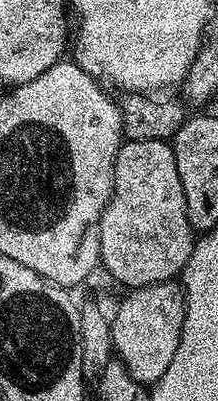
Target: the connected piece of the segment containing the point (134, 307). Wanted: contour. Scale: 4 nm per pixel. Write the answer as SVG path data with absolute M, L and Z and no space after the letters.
M178 281L158 282L148 286L134 287L119 302L115 318L110 319L111 344L118 361L133 376L133 380L154 384L165 376L177 344L181 340L181 328L187 311L187 299Z

